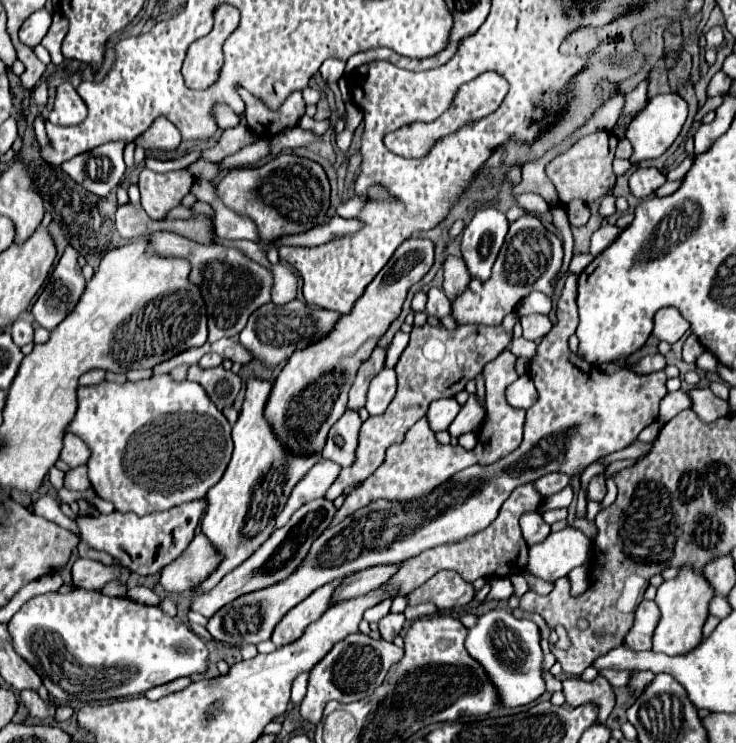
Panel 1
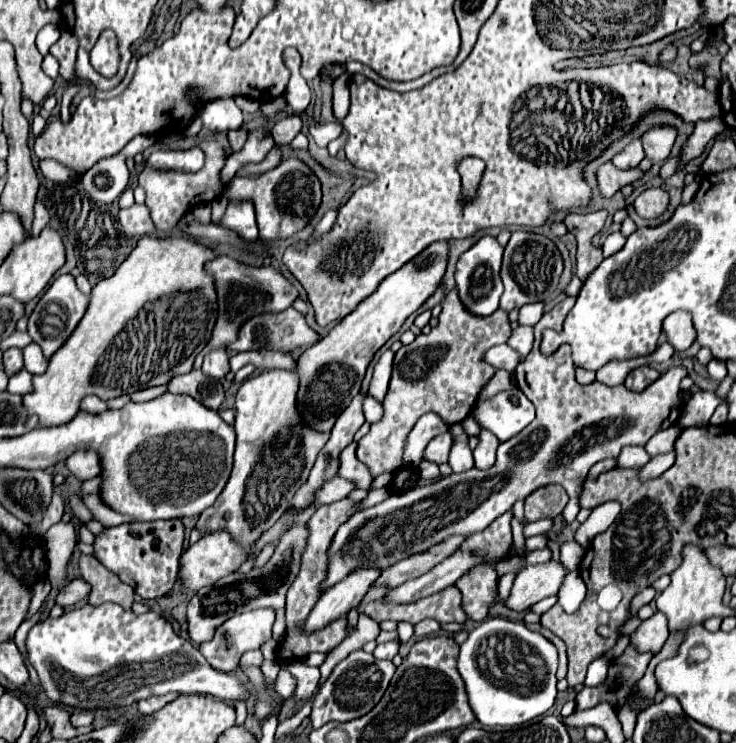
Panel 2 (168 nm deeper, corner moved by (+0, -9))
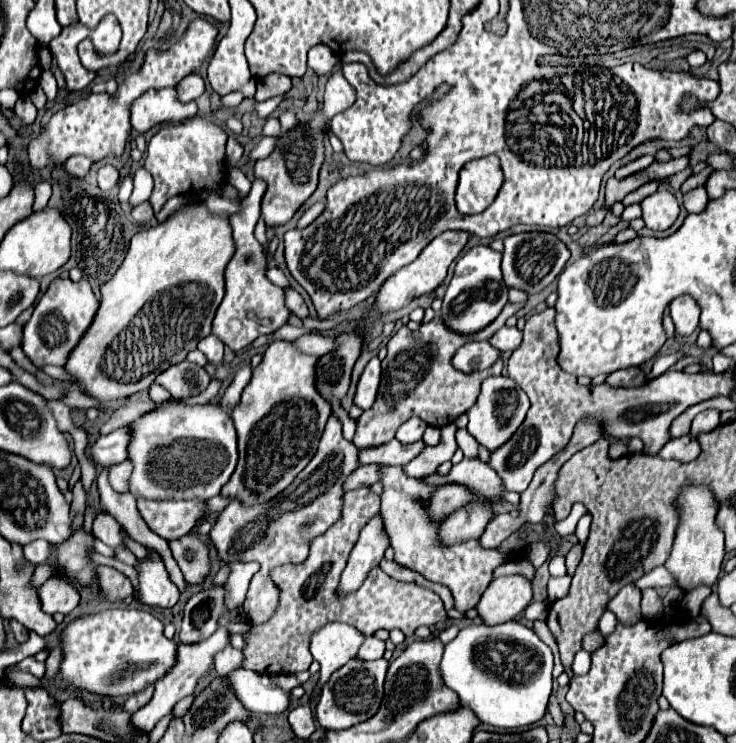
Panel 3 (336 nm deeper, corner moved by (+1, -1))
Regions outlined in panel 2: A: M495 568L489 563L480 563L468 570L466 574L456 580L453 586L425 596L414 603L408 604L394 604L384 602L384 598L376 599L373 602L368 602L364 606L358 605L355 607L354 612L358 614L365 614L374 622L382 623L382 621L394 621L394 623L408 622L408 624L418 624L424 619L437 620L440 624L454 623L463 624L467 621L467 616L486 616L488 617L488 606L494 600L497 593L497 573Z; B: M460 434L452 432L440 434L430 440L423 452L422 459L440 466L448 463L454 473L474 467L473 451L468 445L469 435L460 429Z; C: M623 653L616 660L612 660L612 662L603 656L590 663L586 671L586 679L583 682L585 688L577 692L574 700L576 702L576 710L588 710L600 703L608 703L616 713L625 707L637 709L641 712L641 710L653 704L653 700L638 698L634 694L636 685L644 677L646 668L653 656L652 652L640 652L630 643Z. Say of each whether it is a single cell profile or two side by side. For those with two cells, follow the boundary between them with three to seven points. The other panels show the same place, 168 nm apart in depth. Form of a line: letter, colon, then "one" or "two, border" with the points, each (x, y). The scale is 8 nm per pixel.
A: two, border (453, 584), (460, 593), (461, 608), (467, 615)
B: two, border (453, 434), (449, 448), (447, 462)
C: two, border (610, 662), (604, 679), (598, 685), (585, 687)

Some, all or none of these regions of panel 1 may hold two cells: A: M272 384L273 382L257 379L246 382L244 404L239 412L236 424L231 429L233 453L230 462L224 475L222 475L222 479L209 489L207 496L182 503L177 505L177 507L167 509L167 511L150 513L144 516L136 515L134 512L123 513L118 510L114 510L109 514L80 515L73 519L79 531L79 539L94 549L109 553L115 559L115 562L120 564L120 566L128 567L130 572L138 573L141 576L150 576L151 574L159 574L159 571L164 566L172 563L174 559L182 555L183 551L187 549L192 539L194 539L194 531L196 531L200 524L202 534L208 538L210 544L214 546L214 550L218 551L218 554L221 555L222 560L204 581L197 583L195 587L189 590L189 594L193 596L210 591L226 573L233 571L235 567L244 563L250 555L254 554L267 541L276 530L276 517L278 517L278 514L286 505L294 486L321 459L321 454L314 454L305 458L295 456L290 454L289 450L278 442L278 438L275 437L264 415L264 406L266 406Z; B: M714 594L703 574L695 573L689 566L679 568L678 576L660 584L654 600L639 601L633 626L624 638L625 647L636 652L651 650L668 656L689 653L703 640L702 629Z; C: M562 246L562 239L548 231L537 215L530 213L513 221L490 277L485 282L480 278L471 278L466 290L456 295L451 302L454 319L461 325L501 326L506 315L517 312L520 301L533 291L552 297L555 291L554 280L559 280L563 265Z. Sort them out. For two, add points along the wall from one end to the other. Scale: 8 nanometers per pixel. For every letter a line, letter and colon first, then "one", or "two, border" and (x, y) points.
A: two, border (207, 496), (205, 509), (200, 517), (200, 524)
B: two, border (652, 600), (658, 609), (658, 619), (651, 635), (651, 649)
C: one

